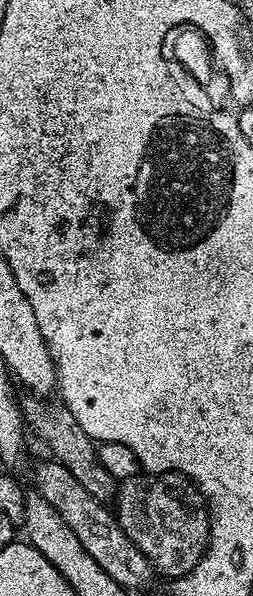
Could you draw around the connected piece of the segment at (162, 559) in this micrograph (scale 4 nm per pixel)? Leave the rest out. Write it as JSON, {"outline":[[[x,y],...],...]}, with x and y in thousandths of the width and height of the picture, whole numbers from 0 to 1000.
{"outline":[[[545,795],[474,807],[455,834],[470,883],[534,909],[625,961],[664,970],[731,966],[826,918],[826,849],[779,814],[680,812],[636,795]]]}

